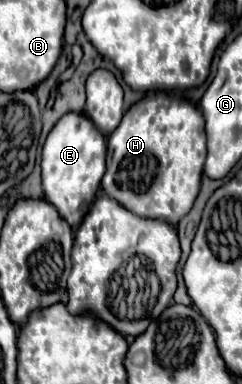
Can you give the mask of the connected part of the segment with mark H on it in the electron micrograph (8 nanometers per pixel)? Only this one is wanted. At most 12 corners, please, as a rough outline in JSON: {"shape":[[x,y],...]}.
{"shape":[[158,93],[108,137],[102,189],[170,225],[200,191],[200,107]]}

